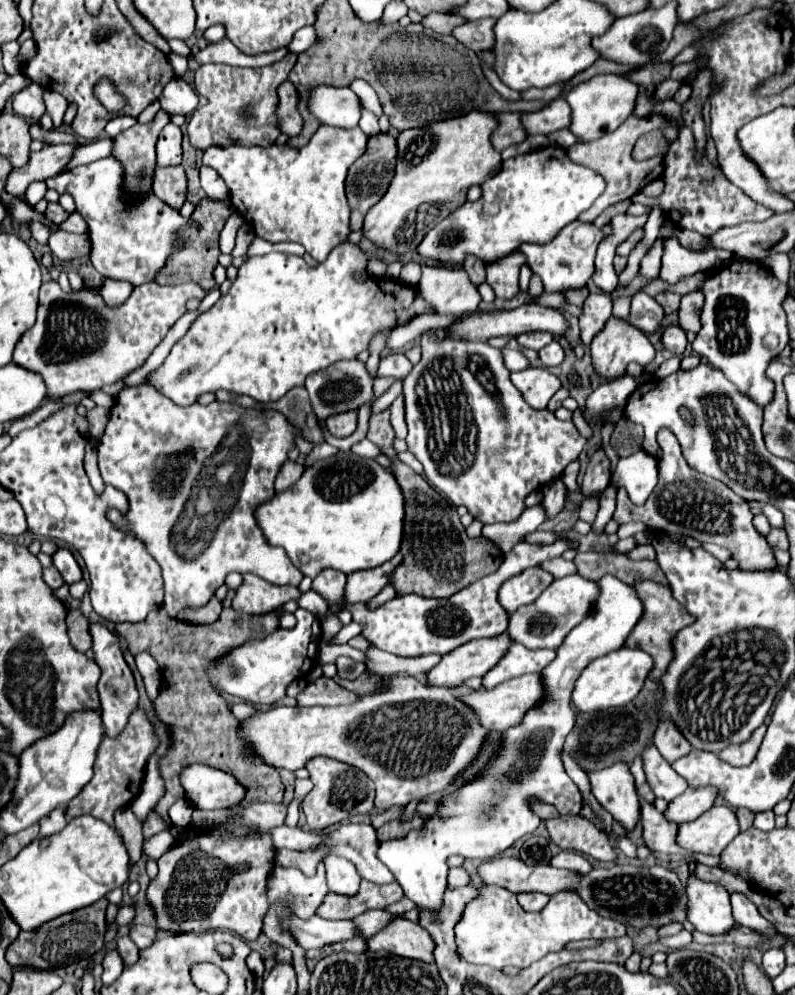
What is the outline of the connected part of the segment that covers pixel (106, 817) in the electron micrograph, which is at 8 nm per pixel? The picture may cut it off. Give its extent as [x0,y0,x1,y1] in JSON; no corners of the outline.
[66,708,158,824]

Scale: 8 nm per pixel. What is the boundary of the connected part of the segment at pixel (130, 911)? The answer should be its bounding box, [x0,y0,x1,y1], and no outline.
[116,904,136,926]

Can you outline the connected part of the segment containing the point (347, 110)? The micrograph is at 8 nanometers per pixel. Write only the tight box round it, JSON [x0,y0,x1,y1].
[308,86,360,128]

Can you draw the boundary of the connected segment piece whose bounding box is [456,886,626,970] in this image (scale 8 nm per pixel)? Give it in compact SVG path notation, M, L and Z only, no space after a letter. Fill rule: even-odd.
M484 886L480 888L480 896L466 906L464 916L456 926L456 944L460 956L468 962L500 970L506 966L528 968L542 956L550 952L560 952L568 942L578 942L586 938L620 938L624 934L624 924L592 912L572 892L554 894L550 896L550 902L542 912L528 914L520 908L516 898L512 898L512 892L500 886Z

